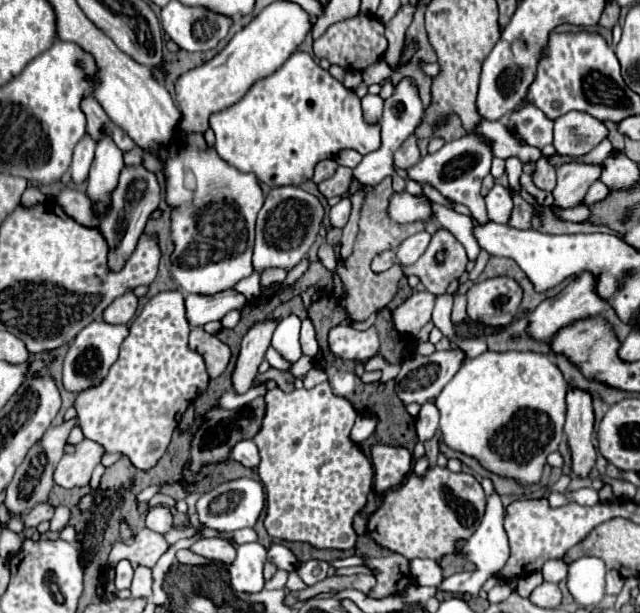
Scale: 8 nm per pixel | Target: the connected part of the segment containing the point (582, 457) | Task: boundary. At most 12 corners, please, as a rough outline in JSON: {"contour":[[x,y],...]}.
{"contour":[[569,387],[565,433],[573,471],[587,477],[595,463],[589,391]]}

